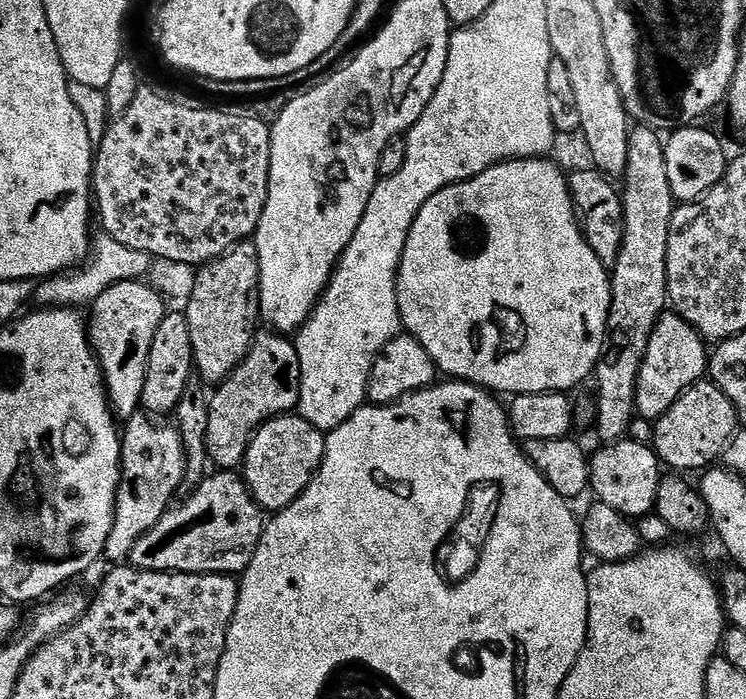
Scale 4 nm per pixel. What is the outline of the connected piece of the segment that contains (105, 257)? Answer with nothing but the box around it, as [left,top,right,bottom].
[32,234,150,309]

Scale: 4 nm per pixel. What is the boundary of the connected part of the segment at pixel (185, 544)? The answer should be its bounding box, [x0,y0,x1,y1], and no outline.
[130,470,266,574]

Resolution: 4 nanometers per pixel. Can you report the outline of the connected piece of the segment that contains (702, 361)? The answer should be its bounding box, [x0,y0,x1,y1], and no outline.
[636,311,710,421]

